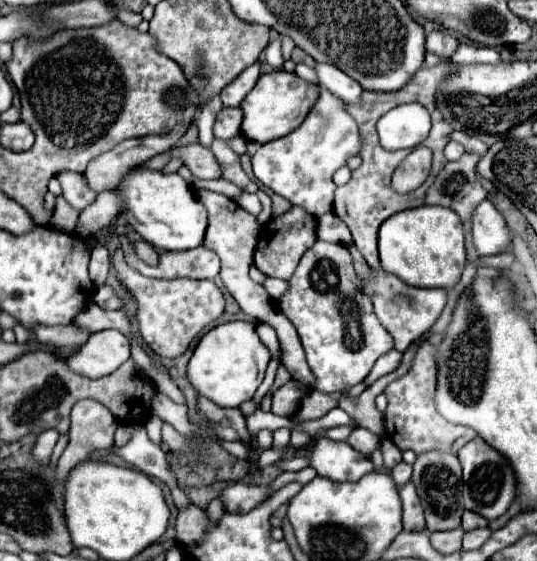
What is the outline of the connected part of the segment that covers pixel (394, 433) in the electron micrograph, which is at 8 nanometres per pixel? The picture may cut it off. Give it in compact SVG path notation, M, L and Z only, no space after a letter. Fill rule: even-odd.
M422 343L416 351L416 357L412 361L410 371L392 381L384 393L388 397L388 409L384 413L384 425L386 425L386 437L390 437L402 451L412 449L414 453L426 453L432 449L456 453L462 445L466 445L470 439L476 437L476 433L470 427L460 427L450 421L446 421L432 403L432 391L436 389L436 347L430 343Z

